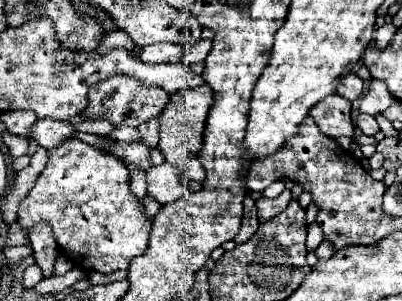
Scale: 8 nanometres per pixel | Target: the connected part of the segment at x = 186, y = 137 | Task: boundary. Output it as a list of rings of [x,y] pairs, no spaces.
[[[191,88],[191,90],[181,90],[171,96],[171,102],[163,110],[159,118],[159,150],[165,156],[169,164],[173,164],[183,180],[205,180],[205,170],[199,162],[199,150],[203,144],[203,128],[207,120],[209,106],[213,102],[213,94],[205,88]]]

